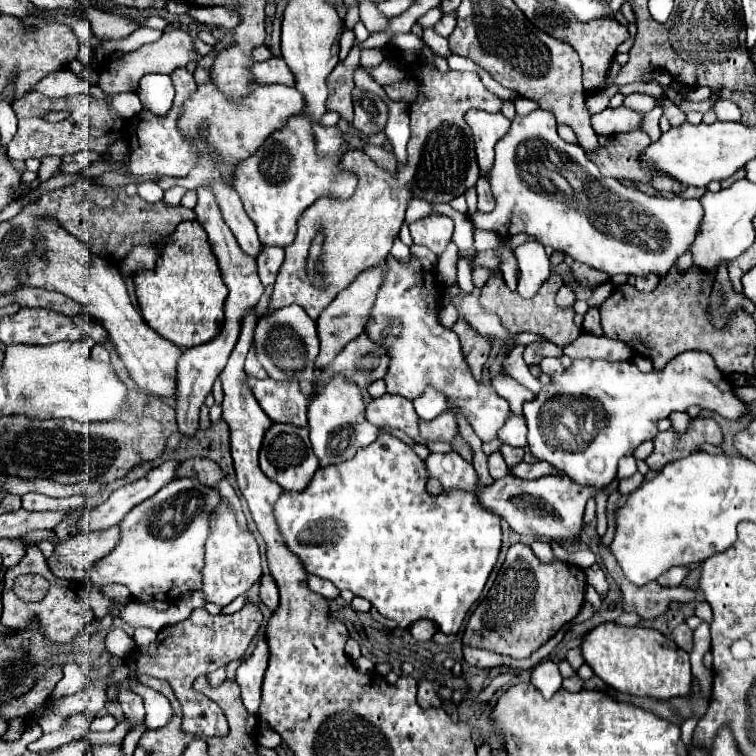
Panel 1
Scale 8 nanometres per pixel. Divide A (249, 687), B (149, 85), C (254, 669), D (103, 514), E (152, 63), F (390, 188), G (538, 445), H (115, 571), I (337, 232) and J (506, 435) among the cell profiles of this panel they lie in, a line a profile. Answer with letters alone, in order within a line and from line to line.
A C
B
D
E
F I
G
H
J

